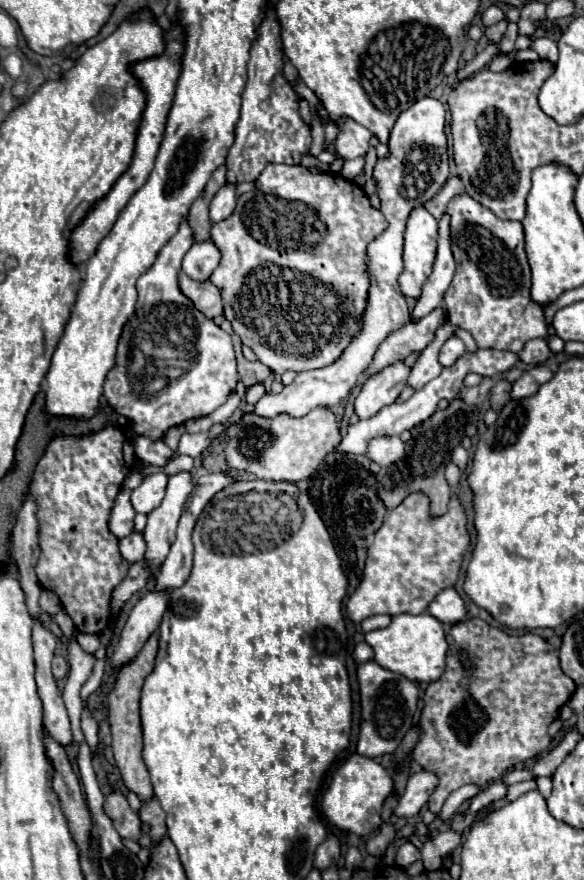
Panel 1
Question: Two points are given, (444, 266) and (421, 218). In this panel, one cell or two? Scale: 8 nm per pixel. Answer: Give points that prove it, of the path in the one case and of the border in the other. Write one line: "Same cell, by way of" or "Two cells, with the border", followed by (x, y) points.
Two cells, with the border (416, 301), (420, 299), (425, 281), (432, 273), (436, 259), (437, 239), (439, 236), (437, 219)

